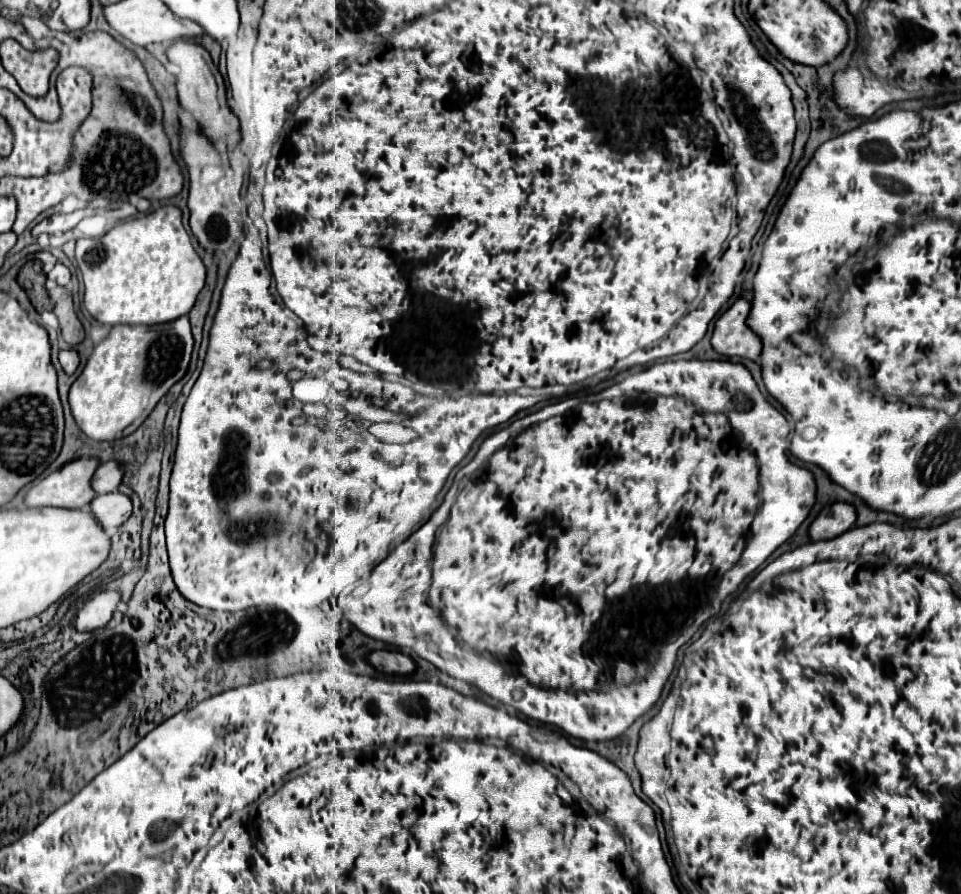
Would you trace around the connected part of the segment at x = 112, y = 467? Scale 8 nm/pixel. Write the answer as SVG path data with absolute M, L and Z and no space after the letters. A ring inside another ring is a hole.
M105 462L101 464L91 480L91 486L95 490L95 494L107 494L107 492L115 492L121 484L121 468L117 466L117 462Z

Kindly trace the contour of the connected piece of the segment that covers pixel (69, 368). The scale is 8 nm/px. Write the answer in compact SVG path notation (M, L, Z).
M61 350L59 352L59 364L65 370L65 374L73 374L79 366L79 354L75 350Z

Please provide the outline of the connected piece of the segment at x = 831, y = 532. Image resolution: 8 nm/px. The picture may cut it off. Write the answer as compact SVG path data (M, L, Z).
M835 502L831 506L825 506L819 516L811 522L809 526L809 536L811 540L831 540L843 532L847 532L857 514L851 504L845 502Z

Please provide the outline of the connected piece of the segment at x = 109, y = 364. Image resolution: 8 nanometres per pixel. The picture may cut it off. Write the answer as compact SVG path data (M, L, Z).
M189 316L159 326L113 326L109 336L93 348L83 372L69 390L69 406L77 426L83 430L85 436L99 442L115 440L121 438L123 434L135 432L143 424L143 420L151 414L151 410L157 406L157 402L169 392L169 388L185 376L191 360L191 350L193 350L193 336Z

